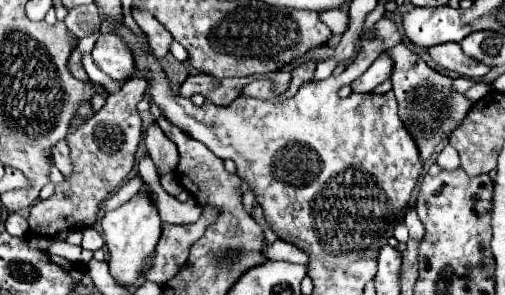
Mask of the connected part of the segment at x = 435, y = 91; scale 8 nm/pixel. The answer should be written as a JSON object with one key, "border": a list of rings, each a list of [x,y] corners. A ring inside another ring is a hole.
{"border":[[[397,43],[385,53],[393,59],[391,81],[399,103],[399,117],[403,119],[405,129],[417,143],[421,159],[427,161],[439,149],[439,145],[443,147],[447,143],[449,135],[459,127],[475,101],[467,99],[463,93],[457,93],[451,87],[451,79],[447,75],[431,69],[417,53],[407,49],[403,43]]]}

